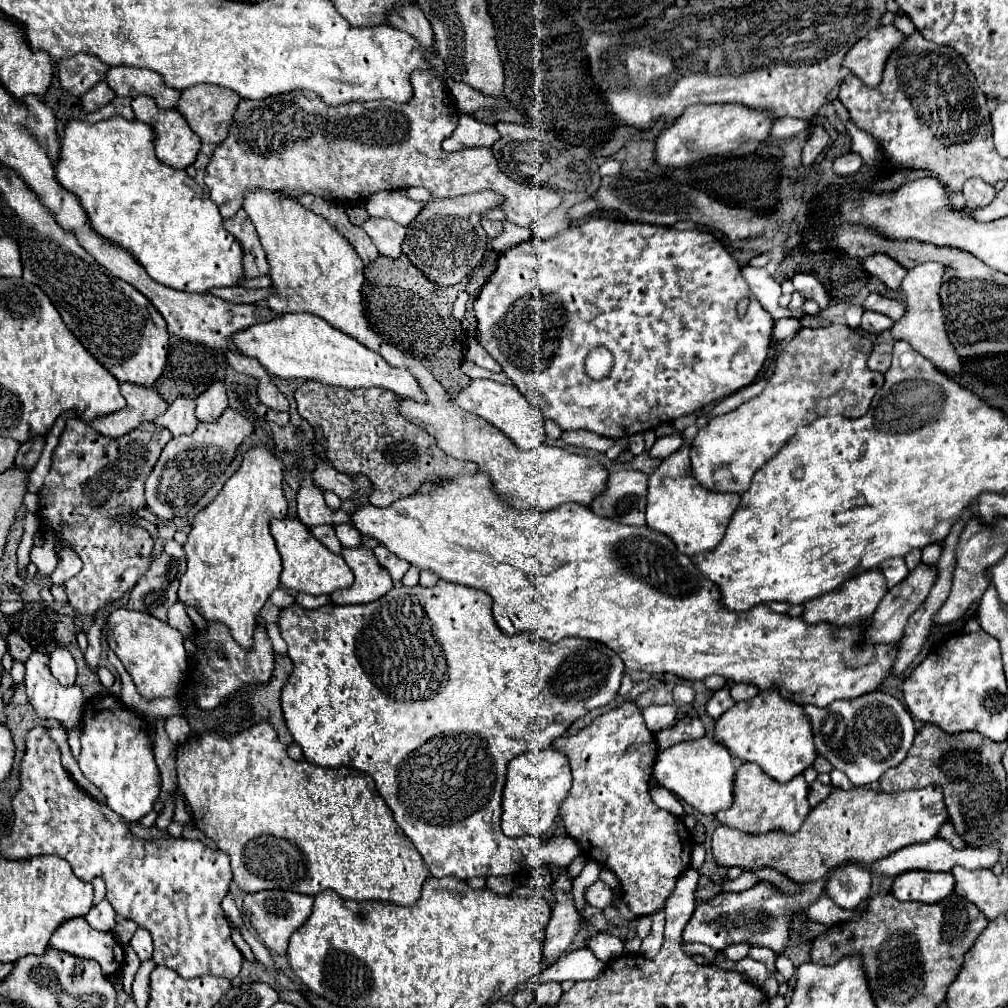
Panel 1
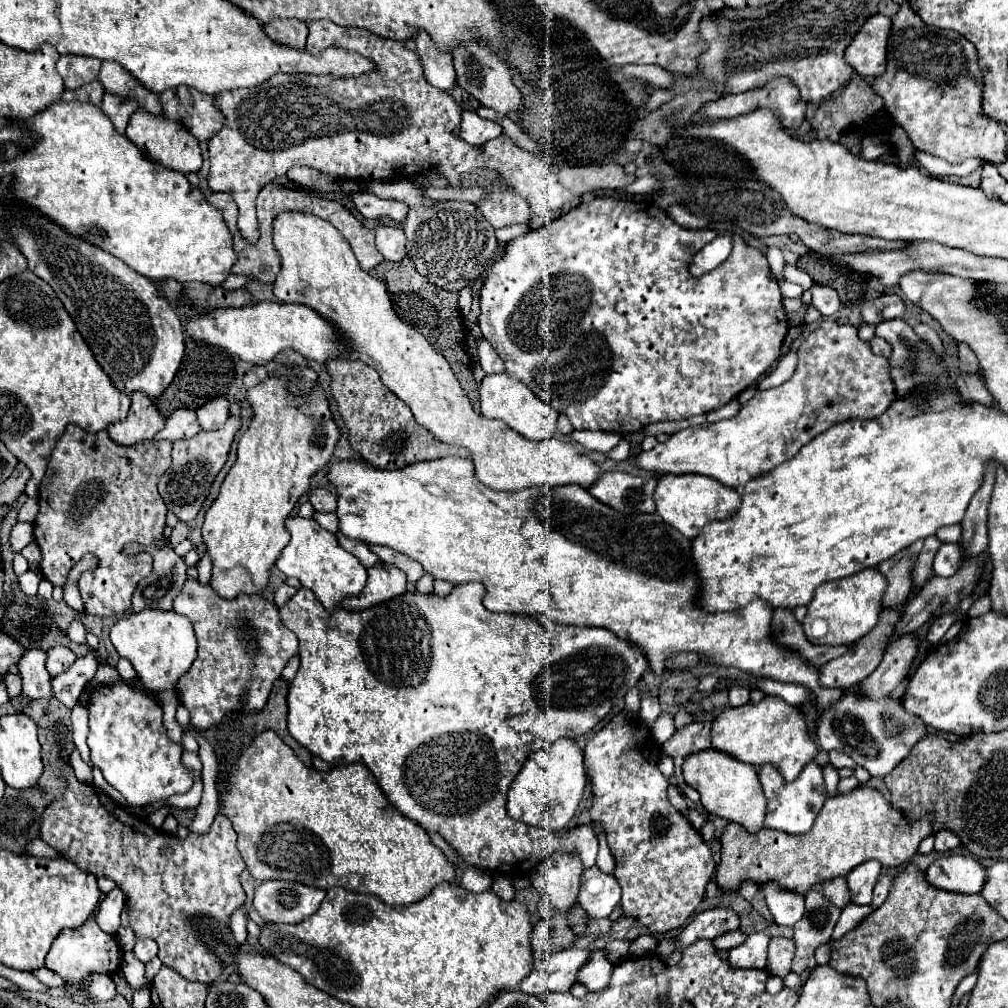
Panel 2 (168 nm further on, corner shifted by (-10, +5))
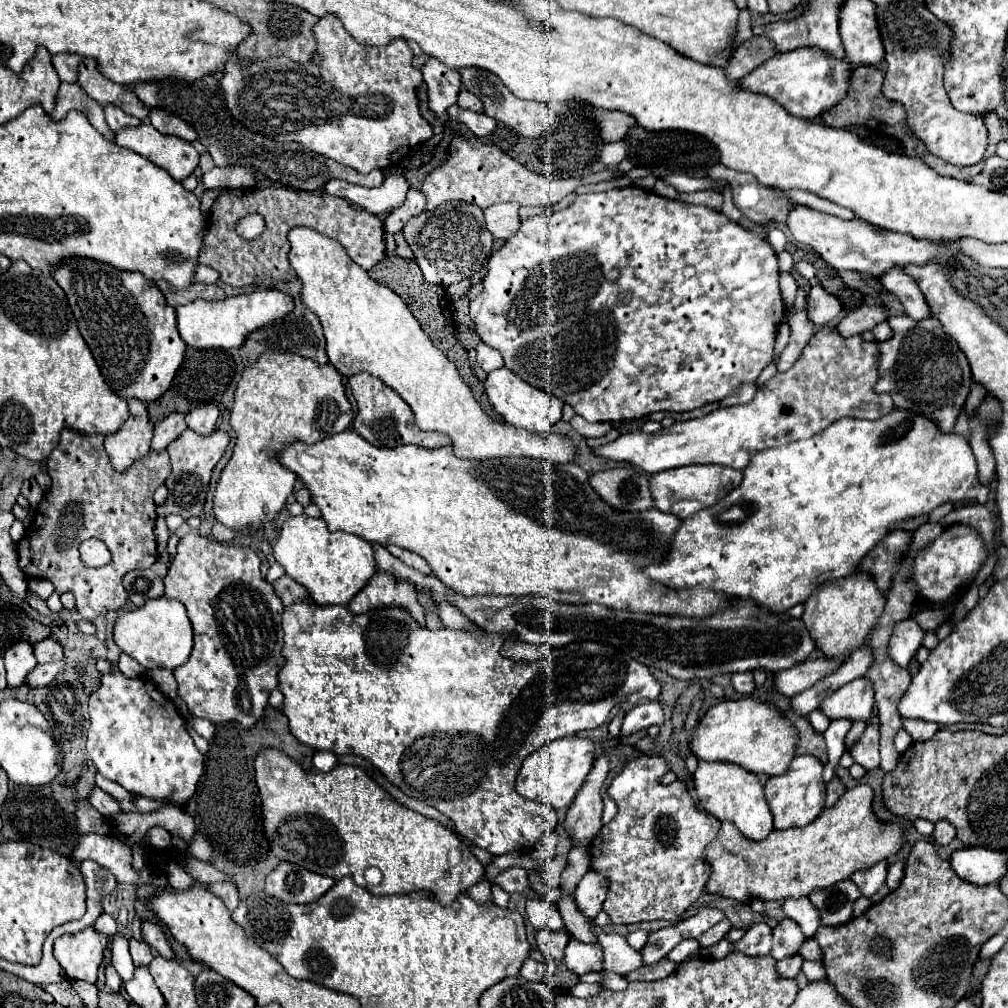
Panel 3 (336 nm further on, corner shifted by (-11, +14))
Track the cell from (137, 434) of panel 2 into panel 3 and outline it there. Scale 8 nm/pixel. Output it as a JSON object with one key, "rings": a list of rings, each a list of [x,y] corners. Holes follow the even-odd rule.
{"rings":[[[138,398],[128,402],[130,416],[120,426],[118,432],[108,434],[104,440],[104,448],[112,460],[116,470],[126,470],[136,458],[142,458],[150,452],[150,440],[154,434],[154,424],[148,416],[146,404]]]}

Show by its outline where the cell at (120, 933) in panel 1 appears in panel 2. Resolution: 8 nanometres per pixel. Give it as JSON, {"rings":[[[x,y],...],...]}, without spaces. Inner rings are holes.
{"rings":[[[121,927],[117,931],[117,939],[119,939],[121,951],[131,951],[133,945],[135,945],[135,935],[133,935],[133,931],[129,927]]]}

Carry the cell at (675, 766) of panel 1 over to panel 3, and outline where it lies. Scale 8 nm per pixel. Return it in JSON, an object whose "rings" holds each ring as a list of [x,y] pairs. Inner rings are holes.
{"rings":[[[698,762],[696,772],[692,774],[694,788],[698,794],[700,806],[716,816],[718,820],[730,820],[738,830],[750,840],[764,840],[772,832],[772,812],[764,798],[764,788],[756,774],[732,764],[732,762]]]}

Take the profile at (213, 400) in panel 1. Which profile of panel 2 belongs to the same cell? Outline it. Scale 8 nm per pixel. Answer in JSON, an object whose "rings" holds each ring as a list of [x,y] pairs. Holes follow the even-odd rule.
{"rings":[[[217,397],[197,409],[197,421],[203,431],[213,431],[223,427],[227,417],[229,417],[229,401],[225,397]]]}

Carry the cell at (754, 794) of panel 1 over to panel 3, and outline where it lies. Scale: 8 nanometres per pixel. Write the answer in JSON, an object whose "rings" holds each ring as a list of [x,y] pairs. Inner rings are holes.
{"rings":[[[810,754],[796,756],[792,760],[788,772],[768,778],[764,792],[766,792],[766,800],[772,808],[774,828],[784,830],[790,826],[810,824],[824,810],[824,800],[826,800],[826,786],[822,780],[822,762]]]}

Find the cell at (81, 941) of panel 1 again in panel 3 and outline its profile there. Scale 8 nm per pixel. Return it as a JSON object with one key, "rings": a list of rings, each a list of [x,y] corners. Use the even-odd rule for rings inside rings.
{"rings":[[[90,926],[82,932],[60,936],[54,942],[54,956],[68,978],[96,984],[106,948],[108,934],[96,932],[94,926]]]}

